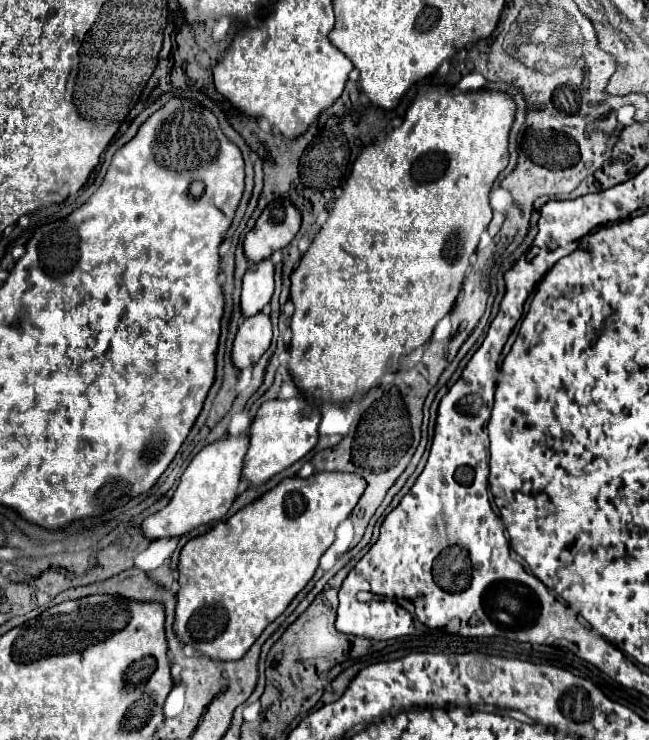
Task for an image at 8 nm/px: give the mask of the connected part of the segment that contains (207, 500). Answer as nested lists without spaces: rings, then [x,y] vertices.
[[[248,435],[222,437],[216,443],[206,445],[182,473],[178,489],[172,495],[170,503],[158,513],[142,521],[142,535],[150,541],[164,539],[164,537],[182,537],[198,529],[200,525],[220,521],[236,499],[236,489],[240,483],[242,457],[246,455],[246,445],[248,445]]]

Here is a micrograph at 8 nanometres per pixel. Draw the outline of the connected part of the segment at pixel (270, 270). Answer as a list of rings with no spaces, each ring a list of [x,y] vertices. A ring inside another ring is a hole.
[[[260,261],[258,265],[250,265],[242,279],[240,293],[240,309],[242,317],[252,317],[260,313],[274,293],[274,265],[272,261]]]

